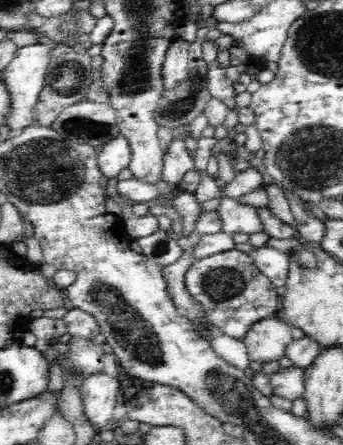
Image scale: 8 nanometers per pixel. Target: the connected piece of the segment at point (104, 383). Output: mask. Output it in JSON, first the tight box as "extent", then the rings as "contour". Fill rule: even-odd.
{"extent":[80,370,121,427],"contour":[[[113,370],[86,375],[80,386],[84,416],[91,426],[104,427],[121,399],[121,380]]]}

